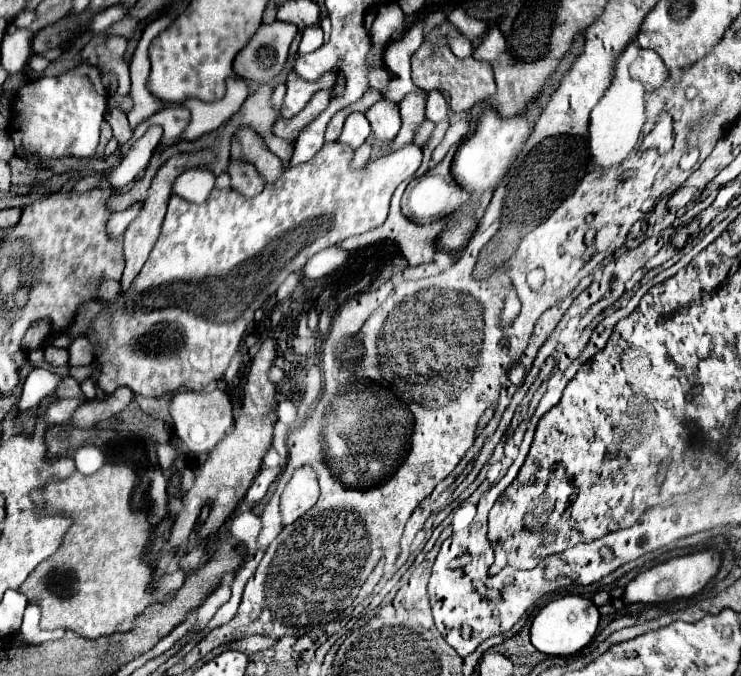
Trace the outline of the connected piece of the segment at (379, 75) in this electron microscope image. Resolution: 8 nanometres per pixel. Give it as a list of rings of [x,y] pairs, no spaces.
[[[371,67],[369,69],[369,87],[383,93],[387,83],[391,81],[391,75],[383,67]]]

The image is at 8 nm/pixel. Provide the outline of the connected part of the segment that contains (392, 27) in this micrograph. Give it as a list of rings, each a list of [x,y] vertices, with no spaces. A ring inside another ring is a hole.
[[[391,1],[391,3],[379,3],[377,17],[371,27],[371,41],[375,45],[385,45],[387,39],[393,39],[393,33],[401,33],[405,29],[405,15],[401,7]]]

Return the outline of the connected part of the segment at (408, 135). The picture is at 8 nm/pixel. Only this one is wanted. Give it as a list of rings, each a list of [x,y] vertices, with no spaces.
[[[407,93],[405,99],[399,103],[401,109],[401,131],[397,133],[397,137],[389,143],[385,153],[397,151],[409,143],[413,143],[413,137],[417,133],[417,127],[425,121],[425,97],[419,93]]]

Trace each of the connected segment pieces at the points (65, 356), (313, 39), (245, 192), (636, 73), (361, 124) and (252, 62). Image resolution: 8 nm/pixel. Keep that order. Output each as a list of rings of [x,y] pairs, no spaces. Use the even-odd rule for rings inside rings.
[[[49,345],[49,347],[45,347],[45,361],[53,367],[63,367],[69,361],[69,351]]]
[[[309,27],[309,29],[305,29],[305,33],[303,33],[303,39],[301,39],[301,43],[299,43],[299,57],[301,55],[307,55],[307,53],[311,53],[311,51],[315,51],[317,47],[321,47],[323,45],[323,31],[321,31],[321,27]]]
[[[233,161],[229,165],[229,175],[231,175],[231,187],[237,193],[241,193],[245,199],[255,197],[265,187],[263,179],[257,175],[257,171],[253,169],[253,165],[239,165],[239,163]]]
[[[641,49],[639,51],[637,59],[629,67],[629,75],[633,79],[639,79],[645,85],[647,93],[663,87],[663,83],[669,77],[667,67],[663,65],[661,57],[655,51],[651,51],[651,49]]]
[[[351,113],[345,119],[343,131],[341,131],[337,141],[341,145],[347,145],[351,151],[355,151],[359,145],[363,145],[367,141],[369,133],[371,133],[371,125],[369,125],[365,113]]]
[[[275,21],[261,25],[251,41],[237,53],[233,61],[235,73],[255,83],[269,83],[283,71],[295,35],[297,27],[289,23]]]

